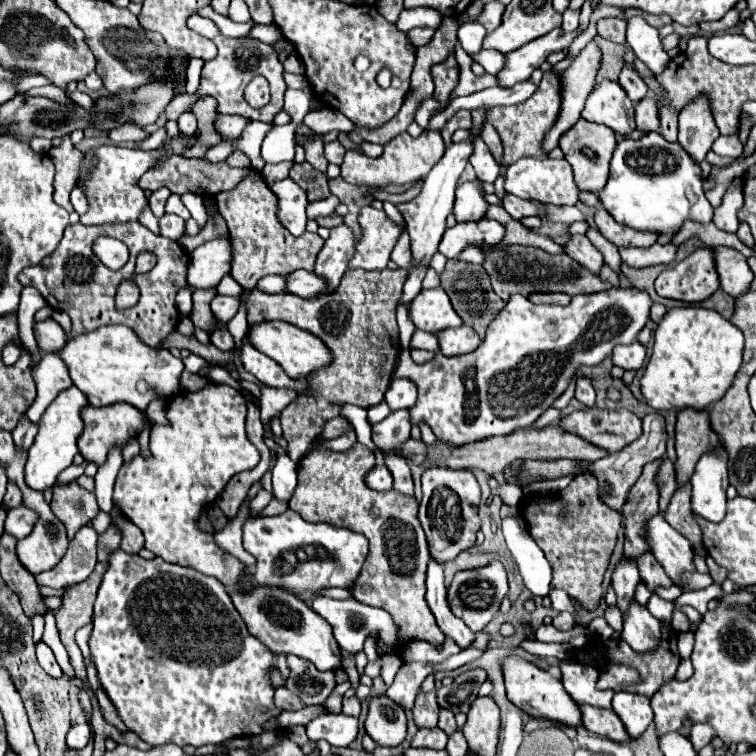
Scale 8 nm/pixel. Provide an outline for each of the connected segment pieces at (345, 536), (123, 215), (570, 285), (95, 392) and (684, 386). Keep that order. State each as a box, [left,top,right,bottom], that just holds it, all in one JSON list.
[[243,510,367,594],[77,146,161,226],[473,244,613,302],[57,326,183,410],[641,306,743,410]]

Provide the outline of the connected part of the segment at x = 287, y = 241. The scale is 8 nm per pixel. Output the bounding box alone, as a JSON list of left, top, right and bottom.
[215,172,323,288]

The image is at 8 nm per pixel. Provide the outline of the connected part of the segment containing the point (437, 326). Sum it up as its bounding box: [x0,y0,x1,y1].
[409,288,461,334]

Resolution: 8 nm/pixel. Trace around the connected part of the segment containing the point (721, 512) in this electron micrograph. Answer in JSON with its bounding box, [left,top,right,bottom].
[691,448,727,522]

